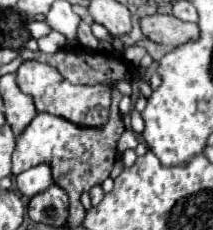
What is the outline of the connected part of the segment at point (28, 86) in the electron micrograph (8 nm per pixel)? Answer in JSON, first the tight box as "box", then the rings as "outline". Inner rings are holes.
{"box":[17,60,111,128],"outline":[[[27,60],[19,66],[17,84],[25,94],[29,94],[35,100],[35,108],[39,112],[57,114],[73,122],[75,126],[83,126],[83,128],[103,128],[107,124],[109,104],[111,104],[111,88],[107,84],[93,84],[93,86],[71,84],[59,74],[57,68],[37,60]]]}

